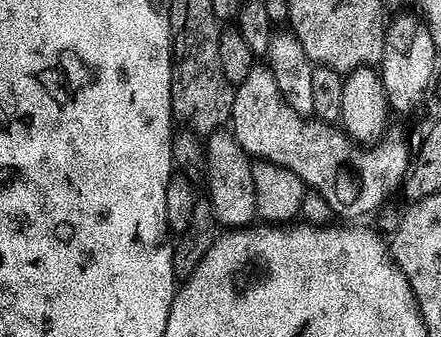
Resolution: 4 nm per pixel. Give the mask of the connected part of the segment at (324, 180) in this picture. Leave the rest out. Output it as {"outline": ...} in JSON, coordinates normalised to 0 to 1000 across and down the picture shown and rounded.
{"outline":[[[580,187],[565,211],[565,223],[556,223],[556,234],[533,252],[519,383],[533,398],[537,424],[546,424],[562,466],[655,496],[664,519],[687,534],[694,558],[717,561],[735,585],[737,599],[753,617],[757,641],[769,650],[832,644],[848,620],[864,617],[893,573],[907,570],[927,499],[927,442],[923,454],[923,430],[905,407],[878,401],[857,424],[816,436],[776,389],[751,395],[748,368],[673,341],[673,329],[664,329],[664,318],[655,318],[655,306],[642,300],[637,270],[628,270],[628,246],[619,234],[615,208],[596,187]]]}

